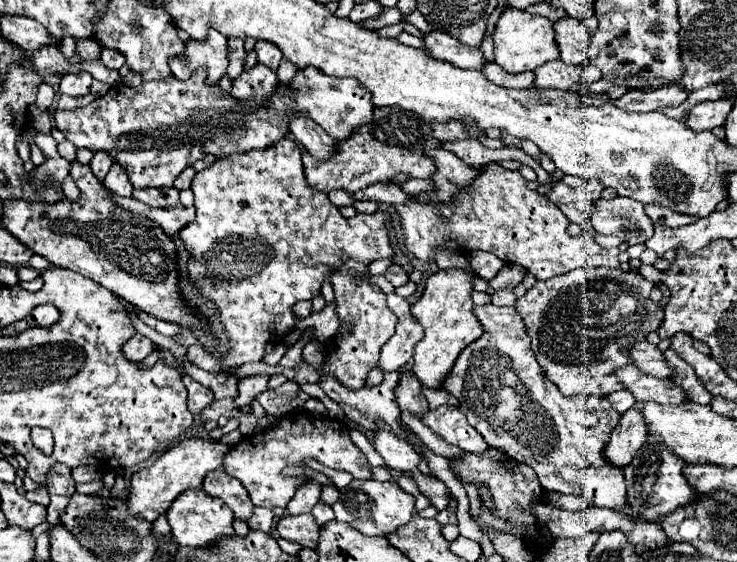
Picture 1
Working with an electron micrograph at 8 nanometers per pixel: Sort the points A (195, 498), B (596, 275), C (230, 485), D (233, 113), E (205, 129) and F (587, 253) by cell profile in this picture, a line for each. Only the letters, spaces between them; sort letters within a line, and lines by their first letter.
A
B
C
D E
F

